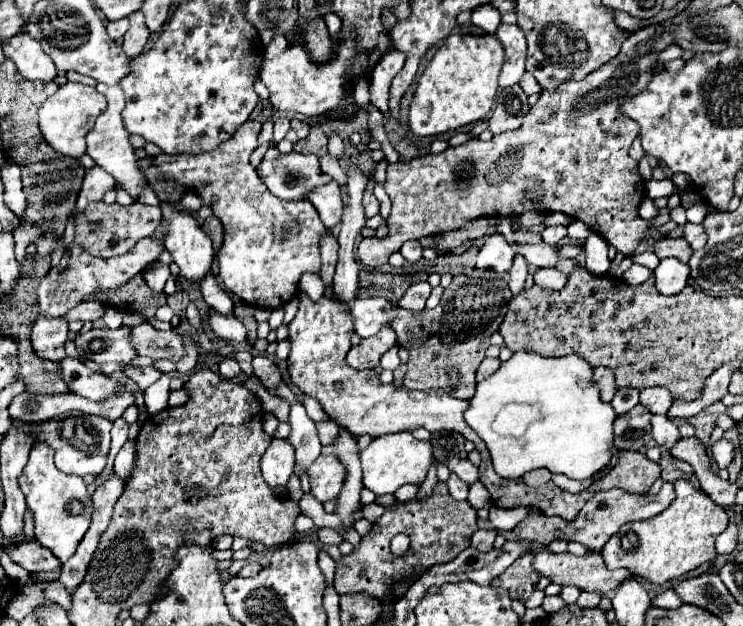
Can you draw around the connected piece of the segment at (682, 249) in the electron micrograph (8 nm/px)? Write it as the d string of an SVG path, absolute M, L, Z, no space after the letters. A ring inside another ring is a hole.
M660 238L654 244L654 254L664 260L664 258L678 258L682 262L688 262L692 256L692 248L684 238Z

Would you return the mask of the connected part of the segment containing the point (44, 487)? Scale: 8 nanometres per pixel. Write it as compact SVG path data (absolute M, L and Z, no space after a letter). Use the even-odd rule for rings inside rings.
M44 442L34 444L30 460L18 478L18 486L26 496L28 508L34 514L34 538L48 548L60 562L66 562L78 548L92 522L92 498L80 476L68 476L54 464L54 452Z

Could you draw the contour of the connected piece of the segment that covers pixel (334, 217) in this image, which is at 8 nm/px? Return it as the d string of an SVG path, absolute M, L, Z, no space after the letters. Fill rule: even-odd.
M330 180L328 184L322 184L318 188L312 188L312 192L306 194L306 198L314 204L314 208L320 214L320 220L326 228L334 228L342 218L342 200L340 200L340 188L338 182Z

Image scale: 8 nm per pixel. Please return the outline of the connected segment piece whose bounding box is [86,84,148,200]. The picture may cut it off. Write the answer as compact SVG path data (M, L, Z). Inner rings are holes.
M98 84L96 90L106 96L108 108L106 108L106 112L96 120L94 130L88 134L88 140L86 140L86 142L88 142L88 154L94 158L94 162L96 162L102 170L106 170L108 174L114 176L116 184L118 184L120 188L124 188L124 190L132 196L132 200L138 200L138 196L140 196L140 194L144 192L144 188L148 186L148 180L146 180L146 176L142 174L140 164L138 164L138 156L134 154L134 148L132 148L132 144L130 144L130 132L126 132L126 128L124 128L124 124L122 124L120 112L124 110L124 92L122 92L120 86L106 86L106 84Z

